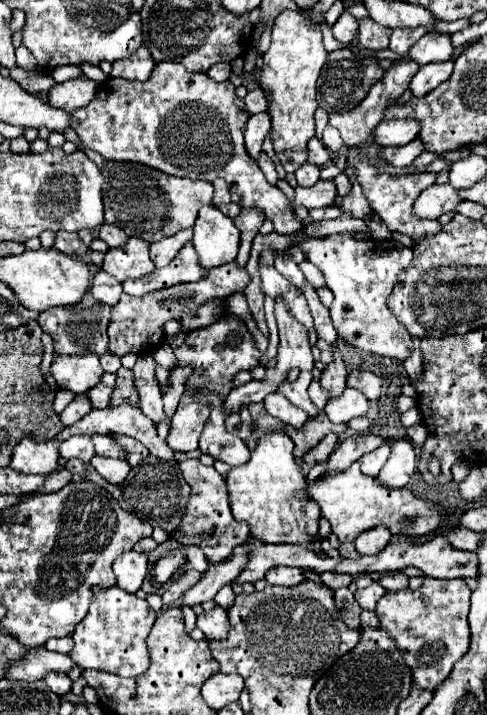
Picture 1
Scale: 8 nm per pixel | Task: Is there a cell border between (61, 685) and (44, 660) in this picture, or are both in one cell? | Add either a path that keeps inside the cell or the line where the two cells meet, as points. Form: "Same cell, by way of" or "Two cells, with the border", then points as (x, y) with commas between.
Two cells, with the border (43, 680), (43, 677), (46, 676), (46, 674), (52, 672), (68, 675)

